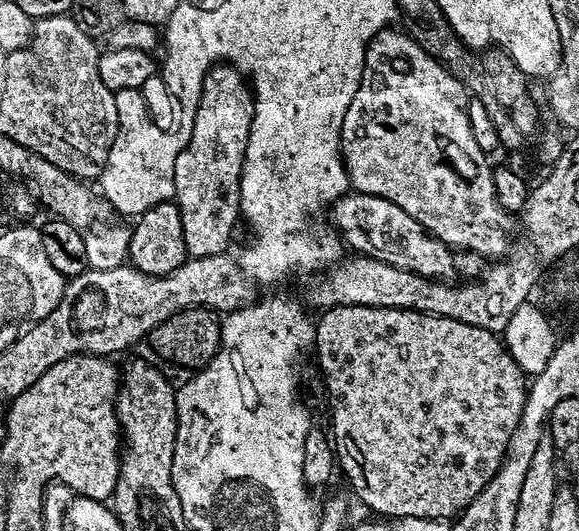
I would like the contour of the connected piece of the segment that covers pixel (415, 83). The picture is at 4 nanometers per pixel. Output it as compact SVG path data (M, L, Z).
M385 28L373 36L366 48L362 76L346 120L342 120L340 154L353 191L373 194L390 200L410 212L438 240L456 250L473 250L485 260L500 260L513 245L513 215L498 200L494 192L494 169L489 155L478 148L474 131L470 129L468 103L470 95L464 85L434 56L430 56L403 29Z

